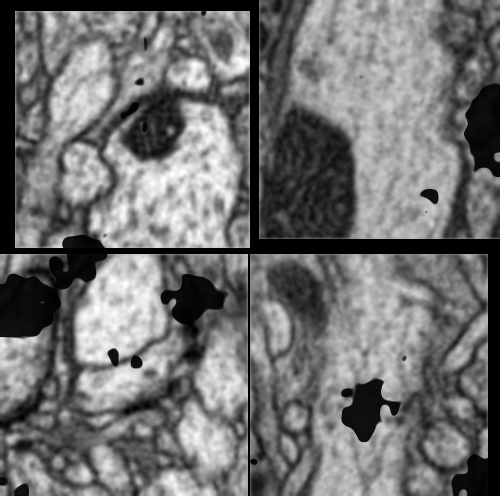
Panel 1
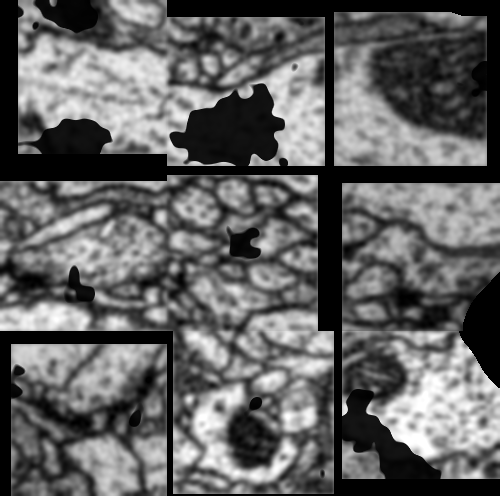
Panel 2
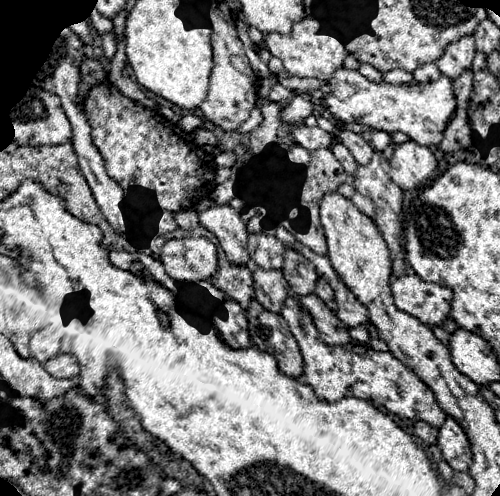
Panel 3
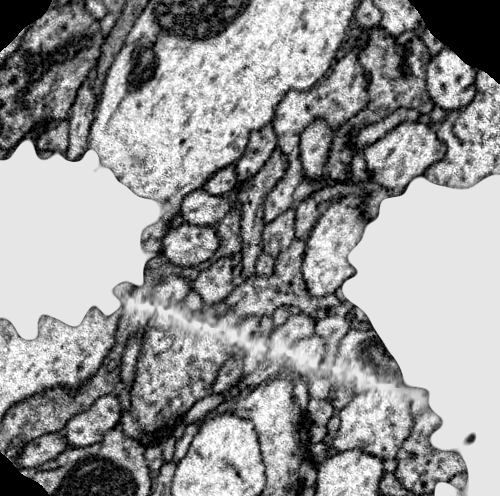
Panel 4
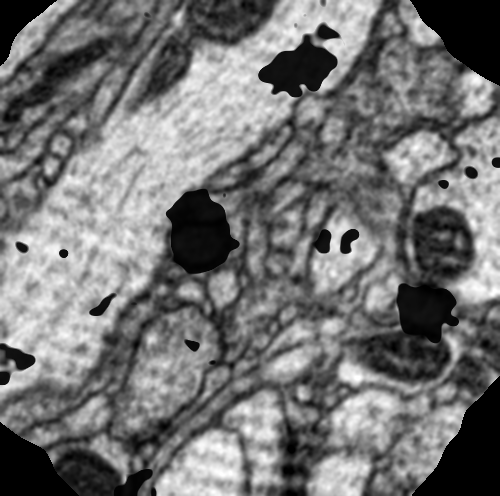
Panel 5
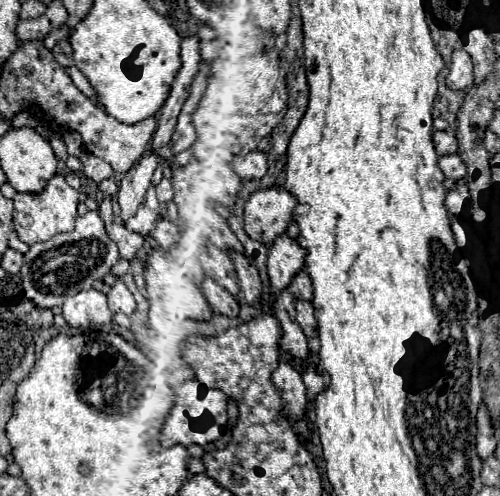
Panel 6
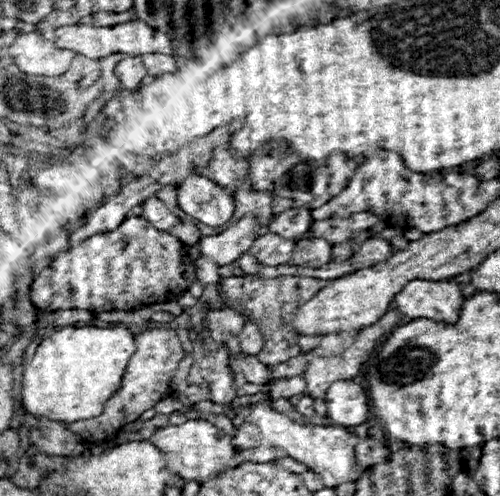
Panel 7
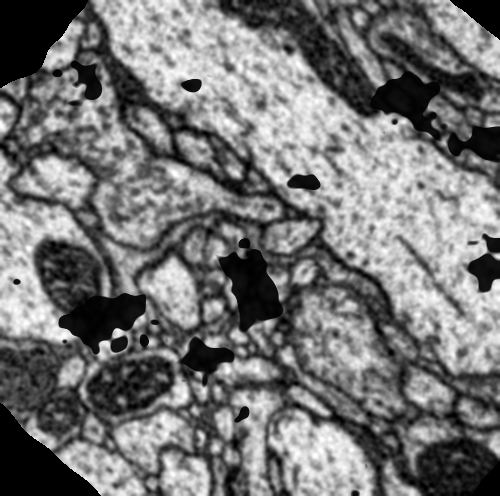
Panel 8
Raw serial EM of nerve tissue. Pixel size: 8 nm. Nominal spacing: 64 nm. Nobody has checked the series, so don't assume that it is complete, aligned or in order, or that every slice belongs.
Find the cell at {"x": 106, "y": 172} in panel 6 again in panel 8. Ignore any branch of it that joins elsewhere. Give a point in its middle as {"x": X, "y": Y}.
{"x": 223, "y": 418}

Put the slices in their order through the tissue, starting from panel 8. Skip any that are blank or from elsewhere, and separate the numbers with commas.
8, 6, 5, 4, 2, 1, 3, 7

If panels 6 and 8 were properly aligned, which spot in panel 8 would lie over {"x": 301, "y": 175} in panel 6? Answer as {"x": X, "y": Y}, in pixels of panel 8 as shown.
{"x": 342, "y": 231}

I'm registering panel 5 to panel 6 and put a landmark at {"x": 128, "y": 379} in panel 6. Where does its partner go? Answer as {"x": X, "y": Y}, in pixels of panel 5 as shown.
{"x": 427, "y": 234}

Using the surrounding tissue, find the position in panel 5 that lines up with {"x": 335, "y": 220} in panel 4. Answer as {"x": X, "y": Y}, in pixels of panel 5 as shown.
{"x": 349, "y": 210}

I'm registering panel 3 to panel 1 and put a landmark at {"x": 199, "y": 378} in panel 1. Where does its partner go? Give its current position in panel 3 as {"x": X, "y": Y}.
{"x": 260, "y": 22}

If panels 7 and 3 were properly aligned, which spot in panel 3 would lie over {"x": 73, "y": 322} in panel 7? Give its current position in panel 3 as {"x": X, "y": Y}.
{"x": 141, "y": 91}

